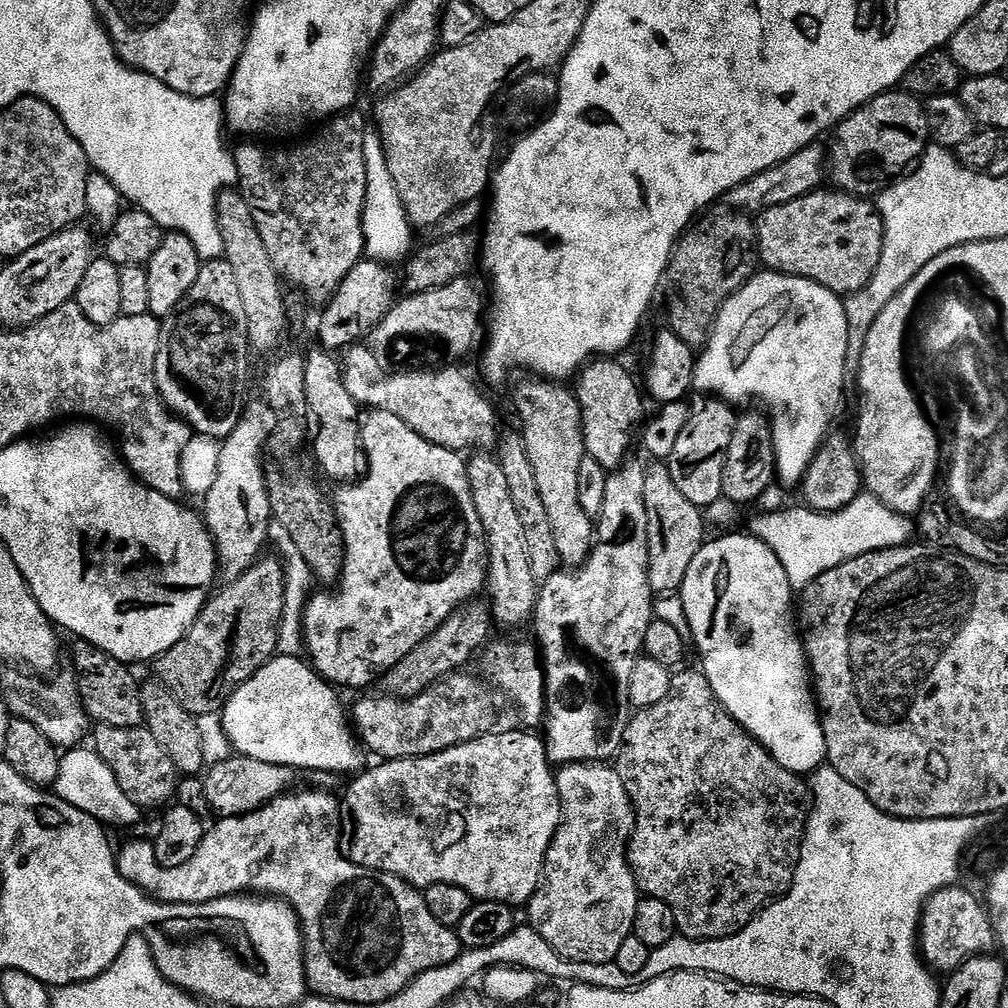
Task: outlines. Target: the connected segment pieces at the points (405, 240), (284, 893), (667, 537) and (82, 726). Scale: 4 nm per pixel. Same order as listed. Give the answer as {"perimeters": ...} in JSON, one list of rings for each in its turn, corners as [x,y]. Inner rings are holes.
{"perimeters":[[[[374,130],[365,131],[366,138],[366,202],[364,203],[364,251],[367,259],[379,260],[382,264],[395,265],[395,260],[403,261],[413,251],[412,235],[414,229],[406,210],[402,206],[402,198],[398,198],[398,190],[394,190],[394,178],[390,178],[390,166],[386,166],[386,154],[382,150],[380,135]]],[[[293,790],[278,797],[277,800],[271,800],[270,803],[265,804],[258,811],[245,816],[226,816],[217,819],[215,821],[217,824],[213,828],[211,825],[205,831],[202,846],[198,846],[194,858],[190,858],[190,862],[185,862],[182,866],[164,868],[156,861],[151,839],[132,840],[124,849],[119,849],[116,858],[118,870],[122,874],[122,878],[126,878],[126,882],[138,886],[143,890],[145,896],[151,896],[152,899],[159,900],[161,904],[205,904],[222,896],[239,896],[241,894],[263,894],[265,897],[282,900],[289,904],[300,919],[300,931],[304,933],[304,973],[308,979],[308,987],[317,997],[325,1000],[341,1000],[349,1006],[356,1006],[356,1004],[374,1006],[378,1002],[386,1002],[397,996],[402,990],[406,990],[406,986],[410,986],[410,982],[414,982],[419,976],[426,974],[426,970],[434,970],[438,966],[446,966],[457,960],[462,951],[460,935],[454,928],[442,926],[442,922],[438,922],[438,918],[434,918],[434,914],[430,914],[430,906],[426,906],[423,891],[417,890],[413,885],[406,883],[405,880],[399,880],[394,874],[370,870],[352,863],[346,855],[345,849],[344,852],[340,849],[341,801],[339,804],[332,797],[333,793],[328,790],[307,791]]],[[[652,462],[647,465],[644,473],[646,478],[646,542],[648,543],[648,581],[653,593],[672,592],[679,593],[684,585],[686,570],[690,570],[690,562],[698,554],[698,550],[704,547],[706,535],[706,516],[701,509],[694,506],[694,502],[686,502],[686,497],[679,492],[678,486],[674,486],[674,478],[670,478],[670,470],[667,463]]],[[[61,671],[53,684],[43,684],[43,679],[33,678],[31,675],[16,676],[8,684],[6,695],[8,698],[8,711],[13,717],[34,722],[46,738],[56,745],[57,749],[67,750],[85,743],[84,735],[88,732],[90,721],[88,711],[80,701],[80,686],[77,677],[71,671]],[[60,676],[60,677],[59,677]],[[32,679],[32,680],[31,680]]]]}

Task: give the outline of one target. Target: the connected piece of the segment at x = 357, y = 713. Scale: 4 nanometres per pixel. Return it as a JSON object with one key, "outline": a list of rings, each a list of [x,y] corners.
{"outline":[[[462,675],[444,676],[417,696],[397,698],[380,694],[380,697],[362,697],[350,708],[355,735],[369,753],[372,751],[380,756],[376,758],[384,760],[412,760],[416,756],[438,754],[488,735],[496,720],[493,693],[479,679]]]}

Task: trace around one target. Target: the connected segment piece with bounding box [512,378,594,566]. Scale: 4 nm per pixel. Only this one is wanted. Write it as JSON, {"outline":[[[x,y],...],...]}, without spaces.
{"outline":[[[543,378],[528,379],[532,380],[517,382],[516,393],[512,396],[526,454],[530,458],[530,466],[534,466],[538,494],[542,494],[546,514],[550,517],[561,561],[568,566],[579,566],[588,559],[588,553],[594,547],[594,520],[586,514],[586,510],[582,510],[582,502],[578,498],[578,466],[582,466],[582,458],[586,454],[580,399],[571,387],[563,383]]]}

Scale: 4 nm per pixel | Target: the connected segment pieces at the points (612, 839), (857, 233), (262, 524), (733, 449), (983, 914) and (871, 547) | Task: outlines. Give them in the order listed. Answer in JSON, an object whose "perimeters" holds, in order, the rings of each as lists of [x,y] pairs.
{"perimeters":[[[[608,762],[565,764],[556,772],[562,819],[544,859],[540,889],[526,905],[527,923],[561,956],[575,964],[611,964],[619,947],[632,935],[634,914],[642,893],[636,887],[632,867],[628,865],[628,842],[636,827],[632,800],[622,786],[622,778]]],[[[839,190],[824,191],[811,192],[794,202],[786,202],[759,213],[755,221],[756,241],[760,247],[759,263],[769,272],[785,272],[787,276],[813,280],[837,296],[847,298],[865,288],[871,282],[874,270],[878,270],[884,245],[884,220],[871,199],[850,196]]],[[[249,399],[244,417],[220,446],[218,478],[214,486],[202,497],[202,519],[216,544],[218,576],[224,584],[233,584],[250,566],[261,559],[264,546],[269,543],[268,528],[273,524],[270,510],[270,494],[266,467],[264,468],[264,447],[269,447],[276,430],[276,412],[263,399]]],[[[741,411],[736,417],[734,438],[730,438],[730,446],[726,450],[726,466],[722,466],[723,499],[735,506],[755,505],[776,479],[776,451],[767,415],[763,411]]],[[[953,886],[938,890],[924,903],[924,910],[920,913],[920,935],[918,937],[920,955],[925,965],[937,973],[951,974],[961,968],[970,958],[991,953],[996,944],[996,931],[992,928],[992,919],[988,917],[985,901],[981,897],[979,900],[970,889],[960,887]]],[[[861,494],[854,498],[854,502],[850,502],[850,506],[837,512],[816,512],[807,506],[799,507],[785,506],[777,512],[761,511],[760,516],[753,518],[750,528],[751,535],[757,536],[762,543],[770,546],[770,550],[774,550],[778,562],[782,562],[782,570],[786,570],[786,578],[793,590],[808,588],[822,574],[826,574],[826,570],[834,570],[834,566],[842,566],[862,554],[905,547],[914,536],[912,516],[904,516],[901,512],[890,510],[890,506],[886,506],[878,497],[871,494]]]]}

